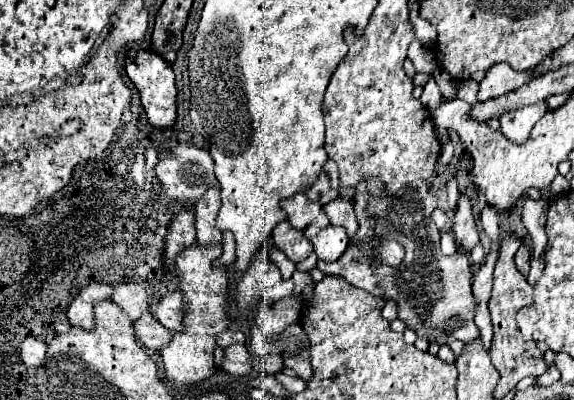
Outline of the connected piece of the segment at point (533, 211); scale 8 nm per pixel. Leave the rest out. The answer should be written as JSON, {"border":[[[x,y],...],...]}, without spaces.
{"border":[[[541,197],[541,199],[525,199],[523,205],[523,225],[533,241],[533,259],[531,259],[531,273],[529,273],[529,283],[533,285],[537,281],[537,277],[541,277],[544,267],[543,261],[543,247],[547,241],[547,235],[543,231],[545,225],[545,217],[547,217],[547,207],[549,207],[549,199]]]}

